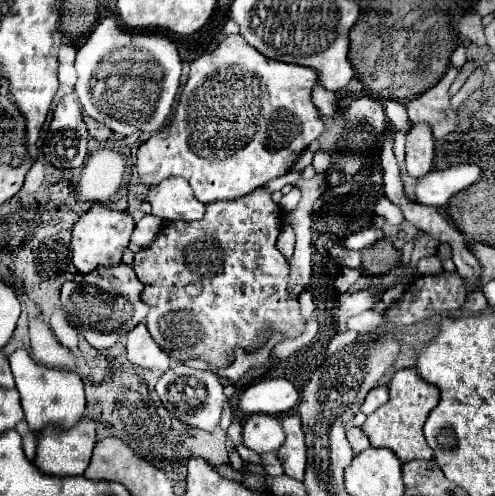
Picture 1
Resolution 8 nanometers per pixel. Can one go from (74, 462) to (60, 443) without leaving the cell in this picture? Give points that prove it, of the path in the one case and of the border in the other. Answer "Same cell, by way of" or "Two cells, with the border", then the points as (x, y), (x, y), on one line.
Same cell, by way of (68, 455)

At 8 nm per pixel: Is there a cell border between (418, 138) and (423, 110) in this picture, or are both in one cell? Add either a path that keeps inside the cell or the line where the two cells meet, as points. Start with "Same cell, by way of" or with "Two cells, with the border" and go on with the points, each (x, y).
Two cells, with the border (411, 123), (429, 124), (432, 131), (432, 136), (435, 139)

